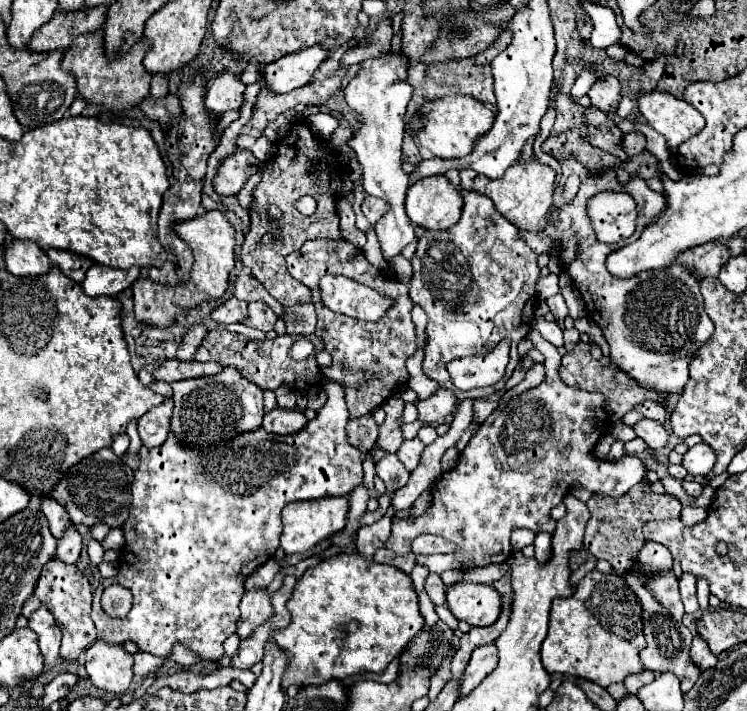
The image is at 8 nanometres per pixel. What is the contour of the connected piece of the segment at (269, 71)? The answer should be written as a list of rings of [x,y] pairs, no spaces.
[[[318,46],[286,54],[280,60],[264,66],[264,82],[268,90],[274,94],[296,90],[310,82],[314,70],[318,70],[318,66],[326,60],[326,56],[328,52]]]

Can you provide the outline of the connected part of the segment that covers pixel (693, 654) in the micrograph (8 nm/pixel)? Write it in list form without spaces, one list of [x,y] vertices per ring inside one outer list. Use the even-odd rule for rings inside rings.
[[[696,636],[694,640],[692,640],[692,648],[690,648],[690,658],[694,660],[694,664],[704,672],[704,670],[710,670],[710,668],[714,668],[716,666],[716,656],[710,652],[710,648],[708,648],[708,644],[700,638],[700,636]]]

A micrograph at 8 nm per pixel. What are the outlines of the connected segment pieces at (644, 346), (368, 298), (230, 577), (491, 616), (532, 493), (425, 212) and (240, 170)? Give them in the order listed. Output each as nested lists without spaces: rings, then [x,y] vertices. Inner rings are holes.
[[[574,158],[560,160],[560,164],[562,180],[566,180],[570,174],[578,174],[582,184],[574,200],[566,202],[562,196],[564,182],[560,182],[554,192],[554,206],[560,208],[560,220],[556,224],[546,224],[544,236],[560,240],[562,264],[568,270],[574,286],[580,290],[588,316],[602,328],[610,344],[612,362],[644,388],[664,396],[680,394],[688,382],[688,366],[694,354],[714,332],[714,322],[706,314],[704,298],[700,294],[700,282],[706,276],[718,276],[720,268],[730,260],[730,250],[716,240],[700,248],[692,248],[690,252],[682,252],[682,260],[670,268],[642,272],[630,280],[612,276],[604,266],[606,256],[610,254],[610,248],[622,248],[624,242],[604,244],[596,238],[594,226],[588,218],[588,200],[606,190],[614,192],[614,188],[628,192],[638,204],[638,222],[636,232],[632,234],[638,238],[642,228],[662,214],[666,198],[660,192],[650,190],[642,178],[632,178],[626,186],[622,186],[618,184],[614,170],[606,170],[602,178],[594,180]],[[566,250],[574,250],[574,256],[566,258]]]
[[[324,276],[320,280],[320,290],[330,310],[360,320],[378,320],[392,306],[390,298],[346,276]]]
[[[326,382],[324,384],[324,392],[328,396],[328,402],[318,410],[318,416],[314,420],[308,422],[308,426],[304,430],[300,430],[298,434],[288,434],[288,436],[278,436],[278,434],[270,434],[264,432],[264,428],[258,428],[254,432],[248,434],[240,434],[238,438],[234,438],[230,444],[220,444],[218,448],[206,448],[206,452],[198,452],[192,448],[182,448],[182,444],[178,444],[178,440],[174,440],[174,434],[170,432],[166,444],[162,444],[162,448],[144,448],[140,450],[140,468],[134,474],[134,484],[132,484],[132,508],[130,508],[130,516],[126,520],[126,524],[122,524],[124,536],[126,536],[126,546],[122,552],[122,562],[120,562],[120,574],[116,578],[108,578],[102,580],[100,586],[94,592],[94,604],[92,604],[92,620],[96,624],[98,630],[98,640],[104,640],[108,644],[122,644],[126,640],[134,642],[142,652],[160,656],[162,660],[168,660],[172,654],[172,646],[174,642],[180,642],[184,648],[192,650],[194,654],[200,656],[200,660],[210,660],[216,662],[224,656],[222,644],[224,640],[234,634],[236,628],[236,620],[238,620],[238,604],[244,596],[244,582],[246,578],[260,568],[264,562],[268,562],[274,552],[278,550],[278,538],[282,534],[282,522],[280,522],[280,512],[286,504],[296,502],[296,500],[316,500],[316,498],[326,498],[326,496],[346,496],[346,492],[350,492],[350,488],[354,488],[354,484],[358,484],[358,480],[362,480],[362,452],[358,448],[354,448],[348,438],[346,438],[346,424],[348,424],[348,410],[346,410],[346,402],[344,402],[344,386],[340,382]],[[112,584],[120,584],[124,588],[128,588],[134,596],[134,604],[130,608],[130,612],[122,618],[112,618],[102,610],[100,598],[104,588],[112,586]]]
[[[458,582],[446,588],[446,606],[458,620],[470,626],[490,626],[500,616],[502,600],[488,584]]]
[[[536,328],[530,330],[528,340],[546,358],[544,382],[498,406],[466,444],[456,468],[448,474],[444,472],[432,488],[428,512],[416,520],[392,520],[392,536],[386,548],[406,556],[412,540],[420,534],[436,534],[454,542],[456,552],[452,554],[416,556],[418,564],[428,566],[436,574],[452,568],[468,570],[506,562],[512,556],[510,536],[514,530],[528,528],[550,534],[556,530],[550,510],[562,502],[572,486],[580,484],[592,494],[618,498],[646,478],[646,466],[638,456],[626,456],[618,462],[602,462],[590,456],[608,424],[604,396],[594,396],[562,382],[558,374],[562,356]]]
[[[430,176],[412,184],[406,194],[408,218],[426,230],[446,230],[460,220],[464,200],[446,176]]]
[[[238,150],[236,154],[228,156],[222,166],[218,168],[218,174],[214,178],[214,190],[222,196],[236,196],[246,180],[258,172],[260,162],[244,150]]]

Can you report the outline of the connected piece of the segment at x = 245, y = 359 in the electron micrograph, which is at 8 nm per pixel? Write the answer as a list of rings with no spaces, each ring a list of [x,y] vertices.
[[[218,324],[214,330],[210,330],[206,334],[206,338],[200,344],[194,358],[198,362],[216,360],[222,366],[234,366],[244,378],[248,378],[250,382],[254,382],[262,390],[276,390],[280,386],[288,386],[292,390],[310,390],[314,386],[314,382],[318,380],[318,376],[314,374],[310,364],[302,366],[302,362],[294,362],[288,356],[288,348],[300,338],[304,338],[304,336],[284,334],[284,336],[276,336],[274,340],[250,340],[250,338],[240,336],[236,332],[228,332],[226,326]]]

